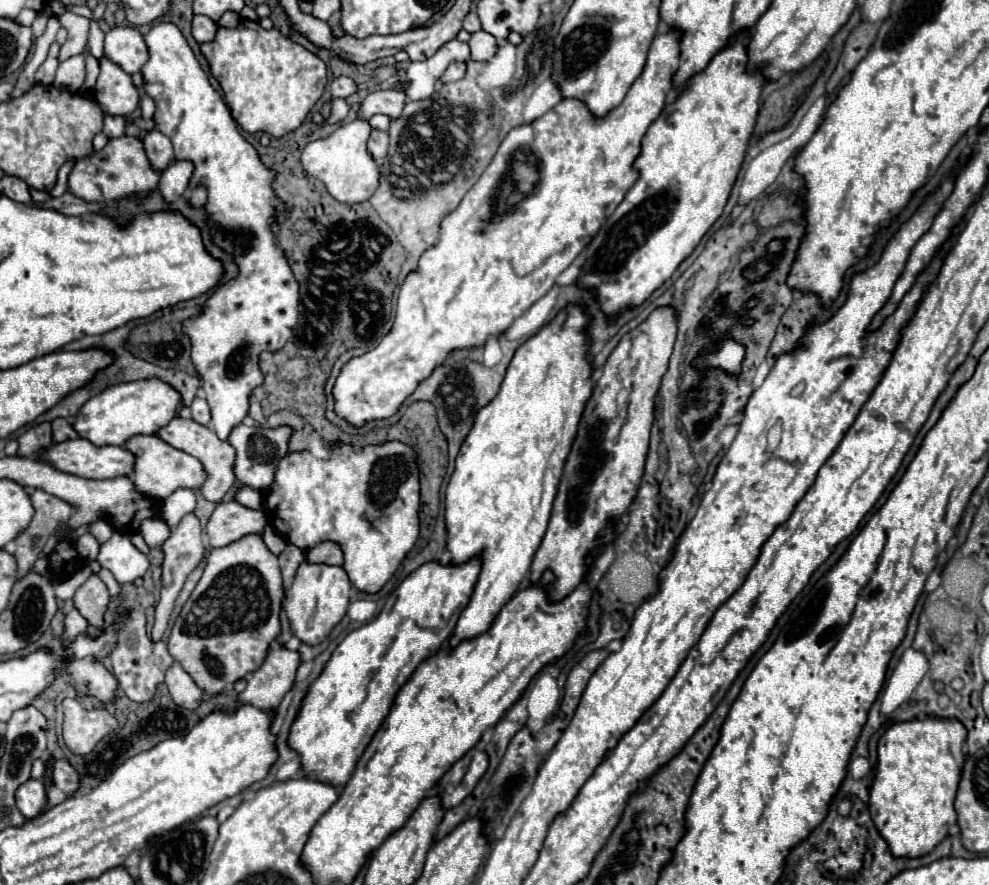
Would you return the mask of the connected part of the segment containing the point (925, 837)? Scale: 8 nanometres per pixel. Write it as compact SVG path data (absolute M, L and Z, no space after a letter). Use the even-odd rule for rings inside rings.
M911 720L893 724L877 744L877 770L875 780L869 792L869 812L875 828L887 842L891 854L895 858L919 858L929 854L945 836L951 824L957 822L957 814L953 808L955 792L959 786L961 766L963 766L963 742L965 742L965 726L957 720Z

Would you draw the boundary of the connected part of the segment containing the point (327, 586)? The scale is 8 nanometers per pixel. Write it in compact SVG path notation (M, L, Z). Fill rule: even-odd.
M303 562L297 570L293 586L285 592L283 608L291 622L291 632L305 644L321 644L333 628L309 628L309 626L335 626L345 616L349 606L351 582L341 566L309 566Z

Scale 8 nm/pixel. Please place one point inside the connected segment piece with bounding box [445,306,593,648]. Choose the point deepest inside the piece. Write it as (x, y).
(497, 505)

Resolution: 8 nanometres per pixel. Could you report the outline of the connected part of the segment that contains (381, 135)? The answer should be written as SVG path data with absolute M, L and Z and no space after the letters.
M373 130L371 136L369 136L369 142L367 142L367 150L369 150L369 154L373 156L375 162L383 162L387 158L387 146L389 146L387 132Z

